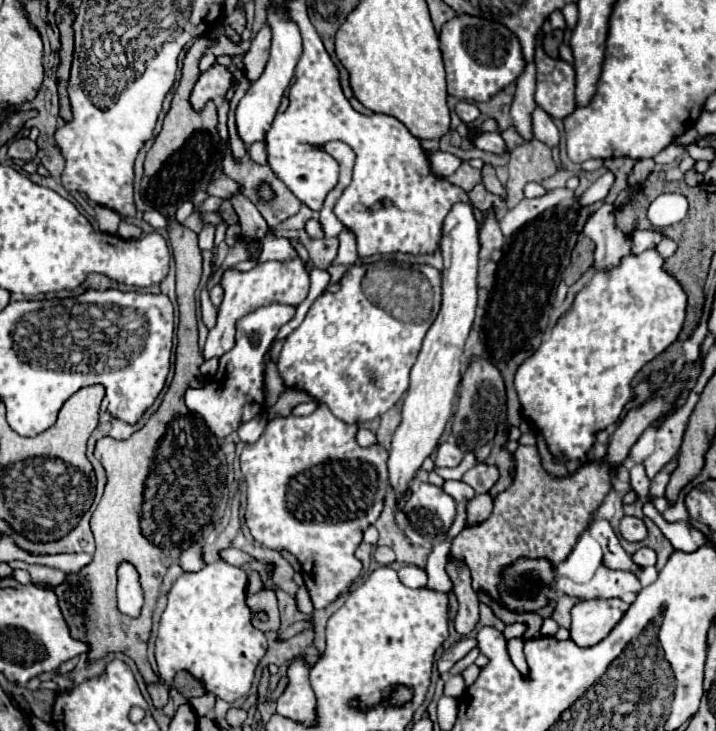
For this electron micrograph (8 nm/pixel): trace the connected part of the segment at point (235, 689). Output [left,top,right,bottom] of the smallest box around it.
[155,563,267,703]

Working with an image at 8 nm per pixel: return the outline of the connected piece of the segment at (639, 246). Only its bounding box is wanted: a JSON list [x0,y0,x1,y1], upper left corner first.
[631,229,663,253]

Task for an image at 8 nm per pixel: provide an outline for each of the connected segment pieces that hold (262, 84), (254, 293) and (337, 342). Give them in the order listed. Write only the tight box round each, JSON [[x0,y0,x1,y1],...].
[[237,3,301,143],[203,257,309,359],[277,265,441,425]]

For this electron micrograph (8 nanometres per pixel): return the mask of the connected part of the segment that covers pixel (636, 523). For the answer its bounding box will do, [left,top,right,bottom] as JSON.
[619,517,647,541]

